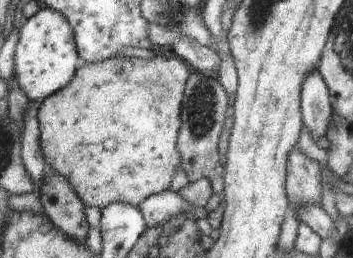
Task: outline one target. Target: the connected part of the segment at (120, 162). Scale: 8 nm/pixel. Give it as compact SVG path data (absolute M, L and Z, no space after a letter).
M158 50L153 58L115 56L103 62L84 62L69 86L37 104L45 164L68 179L85 206L103 209L111 202L138 206L150 195L171 191L182 165L178 147L181 109L186 79L191 73L193 70L184 60L166 57Z

